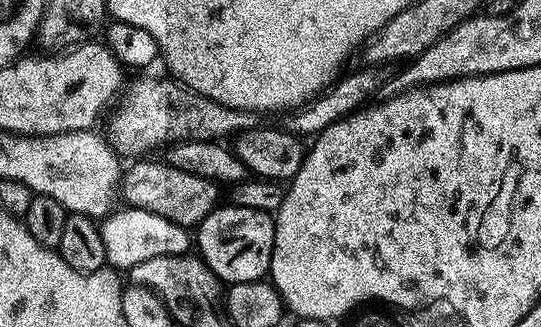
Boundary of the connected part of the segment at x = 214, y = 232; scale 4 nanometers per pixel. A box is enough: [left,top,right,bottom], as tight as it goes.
[193,204,275,286]

